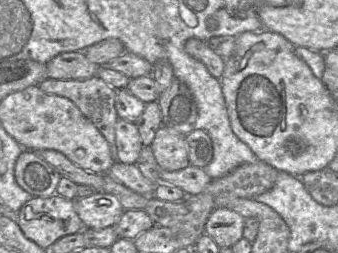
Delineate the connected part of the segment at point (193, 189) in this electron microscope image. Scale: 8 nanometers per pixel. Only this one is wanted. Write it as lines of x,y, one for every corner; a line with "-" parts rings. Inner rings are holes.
189,165
177,171
159,172
159,182
171,184
181,188
186,195
196,195
201,193
212,181
204,168

